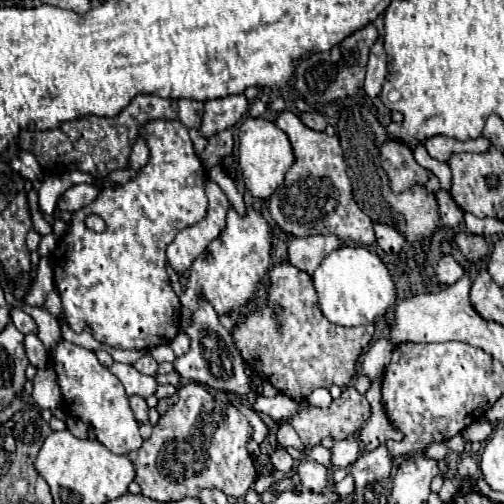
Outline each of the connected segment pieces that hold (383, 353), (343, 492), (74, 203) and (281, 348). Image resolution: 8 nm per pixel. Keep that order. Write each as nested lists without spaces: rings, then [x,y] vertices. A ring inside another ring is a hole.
[[[388,339],[374,341],[368,351],[362,355],[362,375],[366,375],[370,381],[376,381],[384,369],[384,365],[390,361],[390,355],[394,351],[394,345]]]
[[[346,477],[344,481],[338,481],[338,483],[332,483],[332,491],[338,495],[338,497],[348,497],[354,493],[354,481],[350,477]]]
[[[74,185],[70,187],[58,201],[58,207],[64,211],[78,211],[86,205],[90,205],[90,201],[94,201],[94,197],[98,197],[100,189],[96,185]]]
[[[288,261],[278,263],[270,271],[270,281],[272,287],[268,293],[268,305],[238,319],[232,333],[242,357],[252,363],[256,371],[264,375],[280,393],[294,401],[302,401],[318,387],[346,387],[354,375],[358,355],[374,337],[374,325],[340,327],[330,323],[318,309],[318,297],[310,275],[296,269]],[[274,303],[282,307],[282,327],[276,327],[274,323]]]

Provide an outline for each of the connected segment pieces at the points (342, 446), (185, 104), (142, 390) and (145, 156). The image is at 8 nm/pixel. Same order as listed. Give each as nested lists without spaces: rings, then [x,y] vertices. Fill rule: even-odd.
[[[348,437],[344,441],[336,441],[332,451],[332,467],[350,467],[360,457],[360,443],[356,437]]]
[[[178,99],[174,107],[178,111],[178,121],[182,121],[182,125],[194,127],[194,129],[200,127],[202,113],[204,113],[204,105],[200,101],[194,101],[194,99]]]
[[[114,363],[110,367],[110,373],[116,375],[120,379],[120,383],[126,389],[126,395],[138,395],[138,397],[150,397],[156,391],[156,381],[150,375],[142,375],[138,373],[132,365],[124,365],[124,363]]]
[[[138,139],[132,147],[128,169],[142,169],[150,161],[150,147],[146,145],[144,139]]]

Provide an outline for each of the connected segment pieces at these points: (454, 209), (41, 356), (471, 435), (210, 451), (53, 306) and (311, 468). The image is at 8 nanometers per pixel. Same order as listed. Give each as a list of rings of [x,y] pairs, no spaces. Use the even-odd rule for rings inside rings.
[[[442,189],[436,191],[436,201],[438,201],[438,211],[440,211],[442,225],[446,225],[450,229],[456,229],[458,223],[462,221],[462,215],[464,215],[464,213],[460,213],[460,207],[456,203],[442,203]]]
[[[26,335],[24,339],[24,347],[26,347],[26,357],[30,359],[30,363],[36,367],[36,369],[42,369],[48,365],[48,351],[46,347],[42,345],[42,341],[38,339],[38,335]]]
[[[472,423],[464,433],[462,439],[470,441],[470,443],[482,443],[490,437],[492,433],[492,425],[490,423]]]
[[[190,383],[190,385],[184,385],[184,387],[178,387],[178,401],[176,401],[176,403],[174,403],[174,405],[172,405],[172,407],[170,407],[170,409],[168,409],[168,411],[166,411],[162,417],[160,417],[158,425],[156,425],[156,427],[154,427],[154,431],[152,431],[152,437],[150,437],[150,439],[146,439],[146,441],[142,443],[142,447],[140,447],[140,449],[132,451],[132,453],[128,455],[128,459],[130,459],[130,461],[134,463],[134,467],[136,467],[136,483],[142,487],[142,495],[146,495],[146,497],[150,497],[150,499],[156,499],[156,501],[178,501],[178,499],[182,499],[182,497],[198,497],[198,493],[200,493],[204,487],[218,487],[218,489],[220,489],[220,491],[224,491],[226,495],[230,495],[230,497],[236,497],[236,499],[238,499],[238,497],[246,495],[246,493],[248,493],[248,489],[250,489],[250,487],[254,485],[254,481],[256,481],[256,471],[252,471],[252,457],[248,455],[248,449],[246,449],[246,445],[248,445],[248,439],[252,439],[252,427],[250,427],[248,419],[246,419],[246,417],[244,417],[244,415],[242,415],[242,413],[240,413],[240,411],[238,411],[234,405],[230,405],[230,403],[216,403],[216,399],[214,399],[214,397],[208,393],[208,389],[206,389],[204,385],[198,385],[198,383]],[[186,441],[188,441],[188,443],[192,441],[194,445],[196,445],[196,443],[206,443],[206,453],[202,451],[202,445],[198,445],[198,451],[196,451],[196,449],[194,449],[194,451],[190,451],[190,445],[182,445],[182,443],[186,443]]]
[[[52,291],[52,293],[48,293],[46,295],[46,311],[50,313],[50,315],[54,315],[54,317],[60,317],[62,315],[62,305],[60,305],[60,297],[58,297],[58,293],[56,291]]]
[[[300,461],[296,473],[304,489],[322,493],[328,487],[328,469],[316,461]]]

